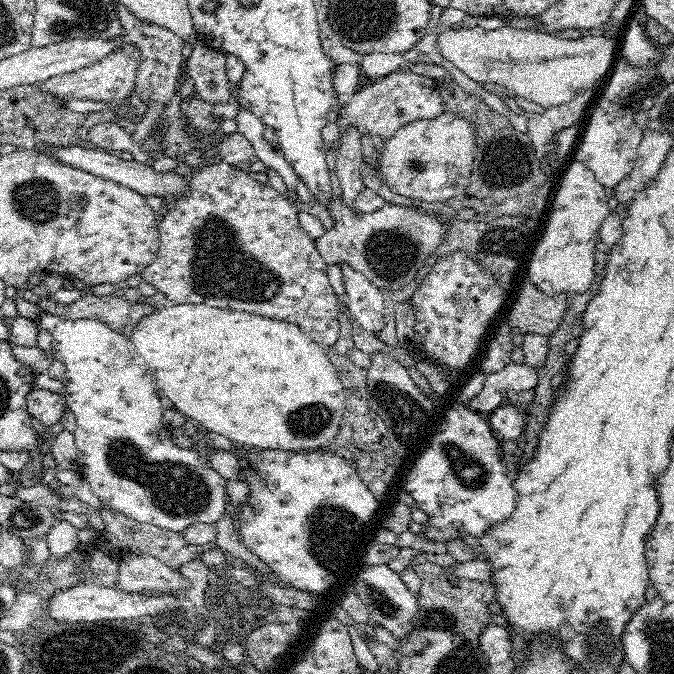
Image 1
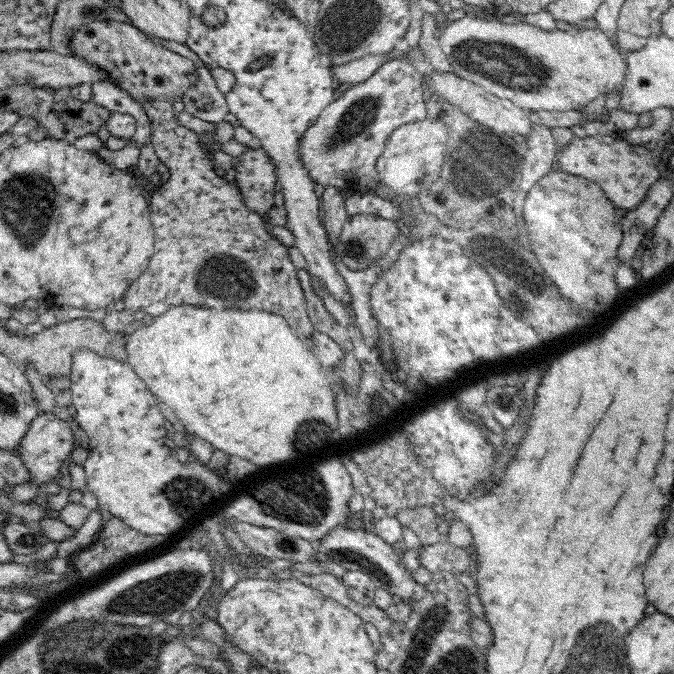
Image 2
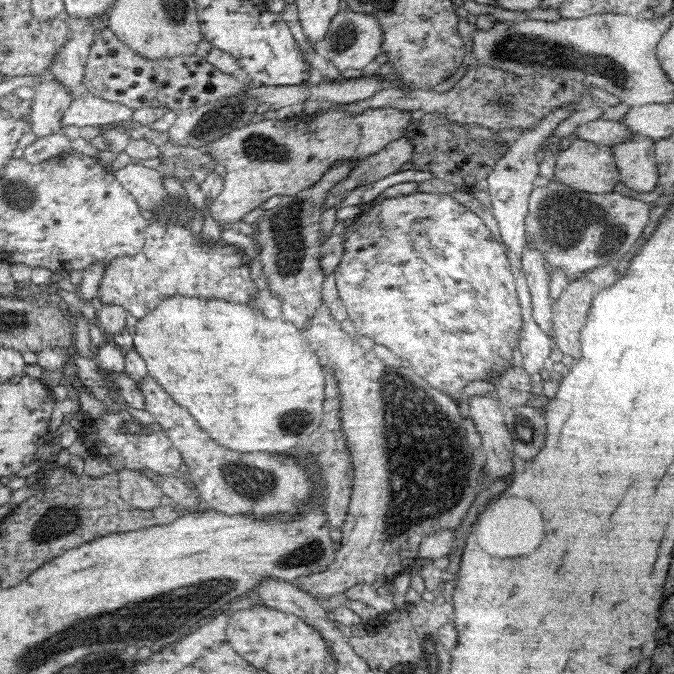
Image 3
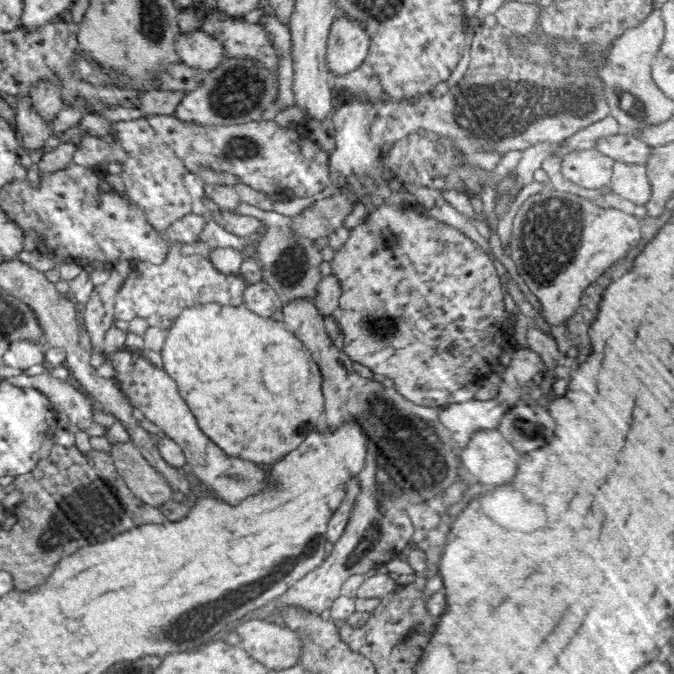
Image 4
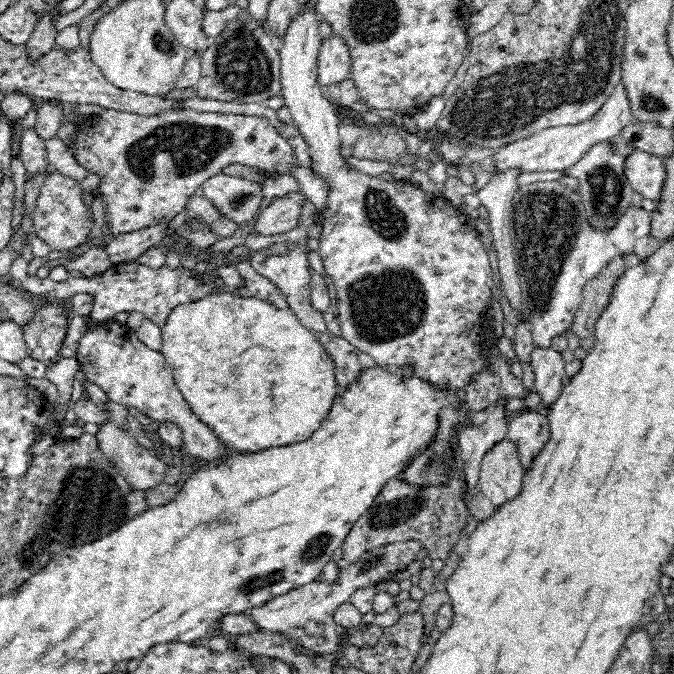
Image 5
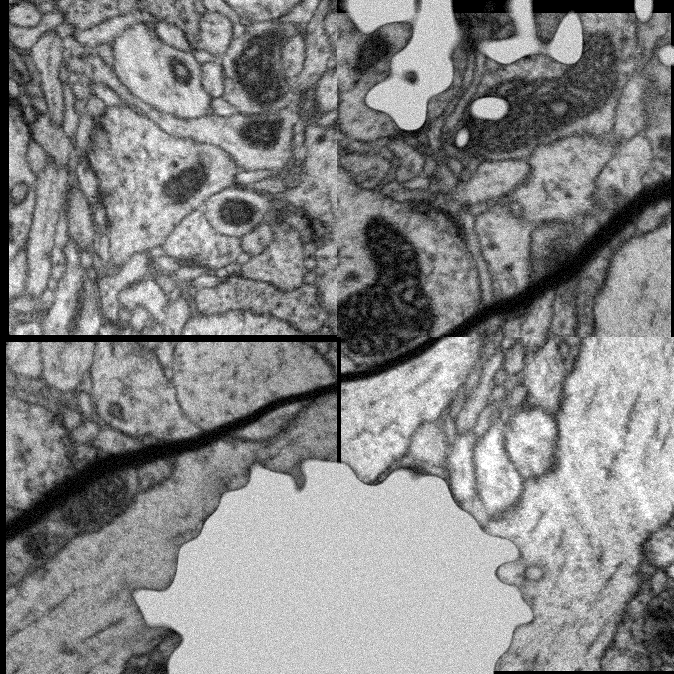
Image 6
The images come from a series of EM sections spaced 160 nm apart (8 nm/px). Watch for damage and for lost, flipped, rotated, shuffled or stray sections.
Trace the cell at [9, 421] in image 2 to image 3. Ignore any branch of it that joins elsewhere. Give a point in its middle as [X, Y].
[3, 365]

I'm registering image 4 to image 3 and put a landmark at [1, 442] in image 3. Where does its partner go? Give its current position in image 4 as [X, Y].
[6, 441]

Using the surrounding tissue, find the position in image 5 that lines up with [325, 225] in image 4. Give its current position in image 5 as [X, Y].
[318, 211]

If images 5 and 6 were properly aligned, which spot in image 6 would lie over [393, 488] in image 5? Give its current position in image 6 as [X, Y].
[379, 474]

